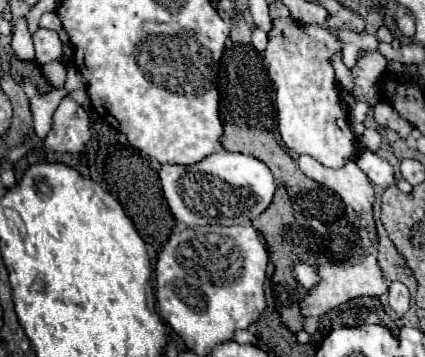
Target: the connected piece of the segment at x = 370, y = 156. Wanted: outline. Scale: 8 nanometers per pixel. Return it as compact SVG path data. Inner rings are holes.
M364 151L360 157L358 157L358 167L366 173L366 177L378 185L378 187L390 187L394 183L394 169L390 167L388 161L380 159L378 155L374 155L372 151Z

